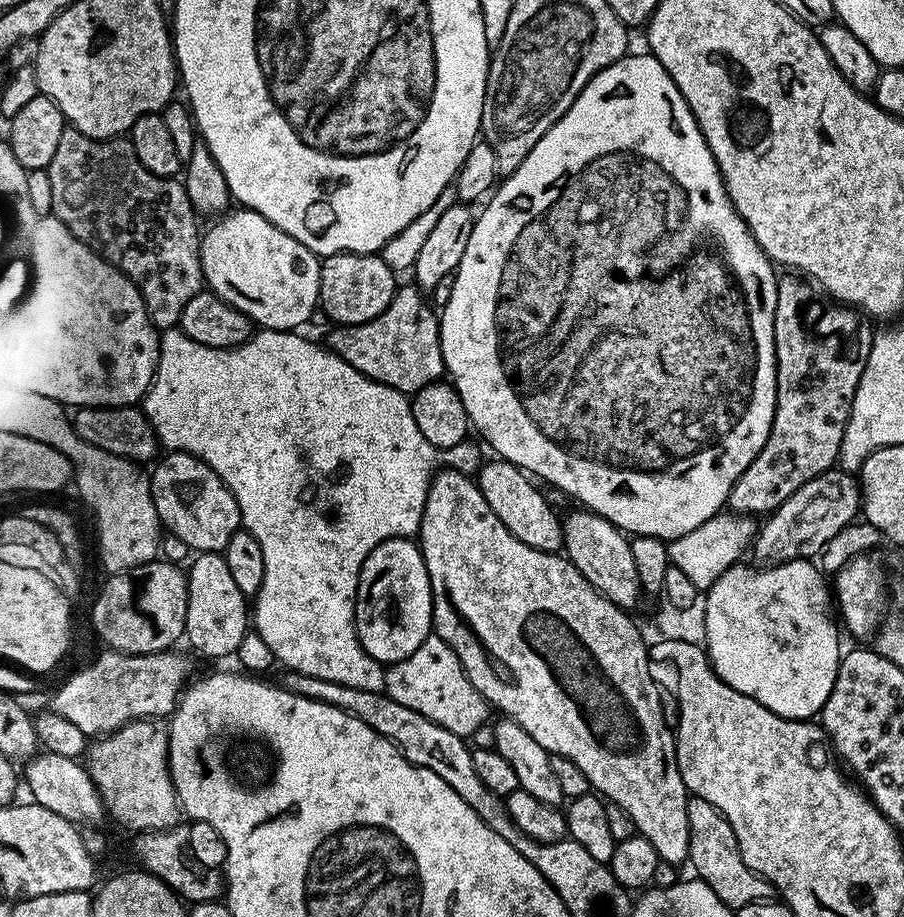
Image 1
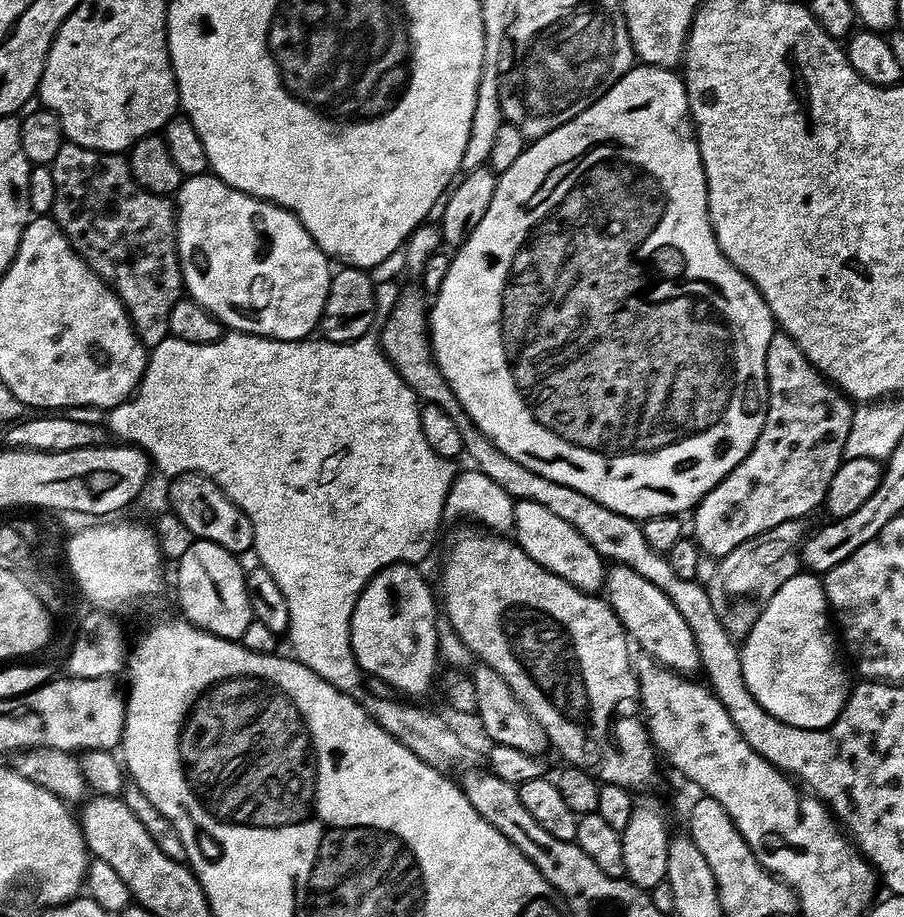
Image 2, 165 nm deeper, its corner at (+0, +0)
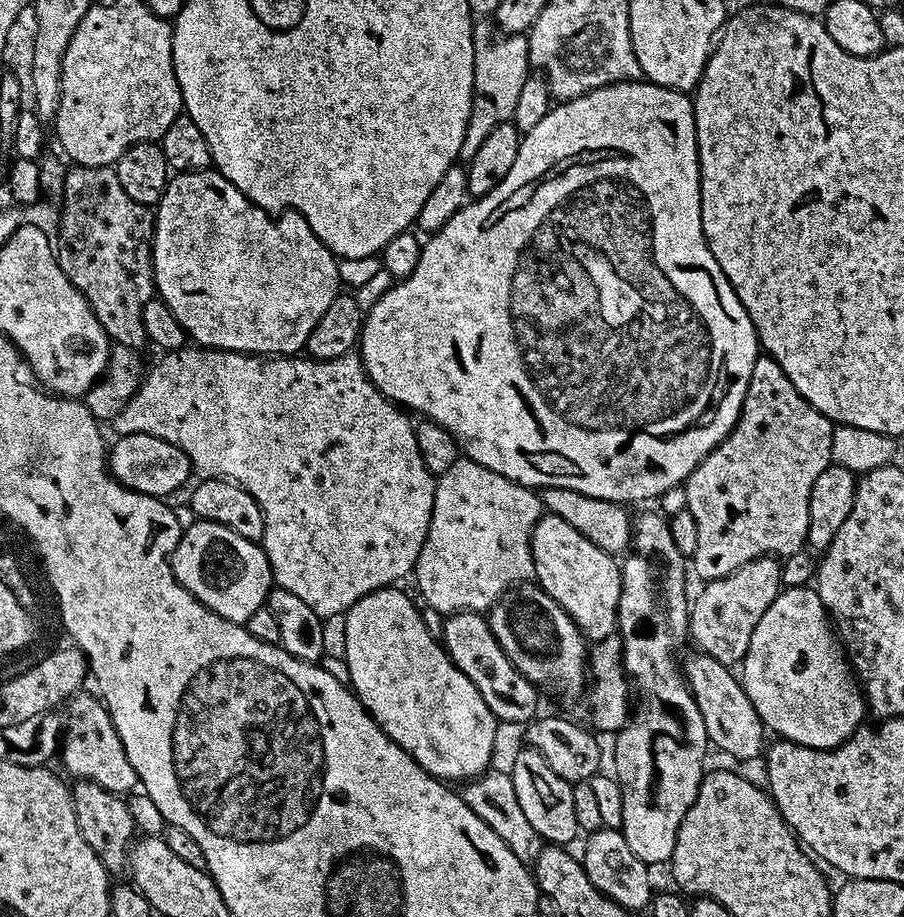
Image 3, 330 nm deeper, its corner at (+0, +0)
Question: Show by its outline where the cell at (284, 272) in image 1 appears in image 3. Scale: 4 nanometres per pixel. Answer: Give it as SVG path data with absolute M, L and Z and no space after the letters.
M205 170L203 172L175 173L169 179L160 203L155 205L154 219L156 232L152 236L152 269L156 279L156 291L159 299L164 300L166 306L170 306L170 314L174 314L174 318L178 318L180 325L187 330L189 337L199 347L217 348L227 352L246 352L261 356L290 356L299 353L307 345L310 330L314 330L314 326L318 326L318 318L322 318L322 314L326 314L326 309L330 307L330 302L334 302L334 298L341 295L339 268L341 265L330 249L316 237L314 230L310 230L302 213L288 210L279 218L273 219L265 209L259 208L257 204L247 200L220 172Z

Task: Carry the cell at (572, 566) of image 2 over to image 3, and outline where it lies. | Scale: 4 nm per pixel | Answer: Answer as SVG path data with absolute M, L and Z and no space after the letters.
M544 514L532 528L532 561L536 571L535 583L543 592L550 594L550 598L554 598L554 602L558 602L562 610L566 610L566 614L580 627L585 641L604 640L617 631L616 611L620 597L620 564L613 553L604 552L598 546L594 546L590 538L582 538L582 534L578 534L578 530L570 526L570 522L551 514Z

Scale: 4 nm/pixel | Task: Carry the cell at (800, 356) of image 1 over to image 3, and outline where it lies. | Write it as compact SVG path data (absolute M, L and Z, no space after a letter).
M767 354L757 355L754 370L750 374L750 386L746 386L746 398L742 402L738 422L723 442L689 474L688 479L682 485L686 490L687 512L694 514L694 523L698 526L698 550L694 550L694 554L690 557L690 568L694 576L694 571L696 571L700 582L729 576L732 572L738 571L743 564L757 560L759 556L783 558L799 552L805 547L810 526L810 490L814 490L814 481L818 478L818 474L822 474L822 470L826 470L828 465L832 463L830 442L832 441L833 427L831 420L827 420L818 410L814 410L814 406L810 406L810 402L806 402L806 398L802 398L802 394L798 394L798 390L794 390L794 382L790 382L790 378L786 378L782 366L778 366L774 357Z

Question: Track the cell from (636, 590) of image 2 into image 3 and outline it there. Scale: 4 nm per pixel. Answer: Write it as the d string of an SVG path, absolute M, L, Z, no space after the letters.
M692 650L688 657L683 657L682 671L685 680L688 682L688 688L692 691L694 702L698 702L698 710L702 710L702 722L706 722L706 734L708 735L711 747L713 749L721 748L728 756L733 756L736 760L752 760L761 755L766 748L766 729L764 721L760 715L754 710L754 706L750 702L750 698L744 692L744 685L738 679L731 667L722 662L718 662L714 658L705 656L699 650Z

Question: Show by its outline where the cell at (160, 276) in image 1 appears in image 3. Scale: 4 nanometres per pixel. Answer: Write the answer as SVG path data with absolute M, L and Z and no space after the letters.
M72 166L69 169L69 172L64 176L64 197L60 200L60 233L54 236L58 266L62 266L62 274L66 274L66 278L70 278L73 286L84 295L86 302L90 302L90 306L94 310L94 318L98 318L102 330L106 330L108 339L113 345L121 344L127 348L143 349L148 344L148 335L146 330L142 330L142 306L146 306L146 302L150 302L157 295L156 279L152 269L152 236L156 232L153 209L142 202L134 202L134 198L130 198L130 194L126 194L126 190L122 190L122 182L118 182L115 167L95 168L94 166L86 166L81 168Z

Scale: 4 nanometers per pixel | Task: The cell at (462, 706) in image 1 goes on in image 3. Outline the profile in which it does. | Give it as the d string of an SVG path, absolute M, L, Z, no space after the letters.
M456 460L454 466L436 481L434 510L426 530L426 542L422 542L414 569L415 591L425 599L427 607L441 614L491 608L509 588L535 577L532 528L540 521L541 515L540 497L533 489L502 474L494 474L494 470L473 460Z

